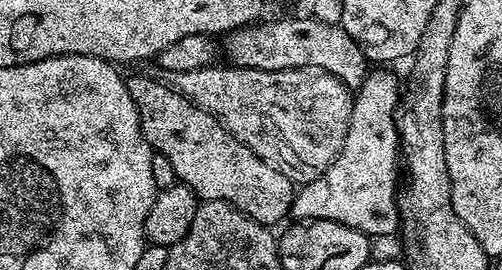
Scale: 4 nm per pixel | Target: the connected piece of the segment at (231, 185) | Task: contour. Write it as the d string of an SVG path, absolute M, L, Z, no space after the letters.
M149 75L130 76L127 84L147 143L154 153L162 153L169 160L177 181L186 185L198 199L222 201L270 227L290 216L295 192L291 178L255 155L251 147L235 139L210 113L188 101L172 85L154 81Z

